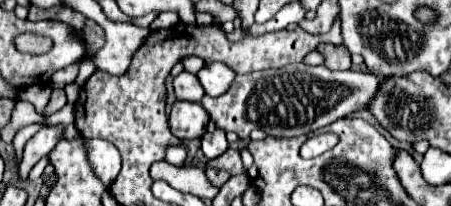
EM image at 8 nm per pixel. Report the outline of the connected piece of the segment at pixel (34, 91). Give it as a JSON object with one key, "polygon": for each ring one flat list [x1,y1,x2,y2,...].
{"polygon":[[31,85,31,87,19,89,17,101,29,101,35,107,35,111,39,115,43,115,43,109,49,103,49,95,51,95,51,87,49,85]]}

